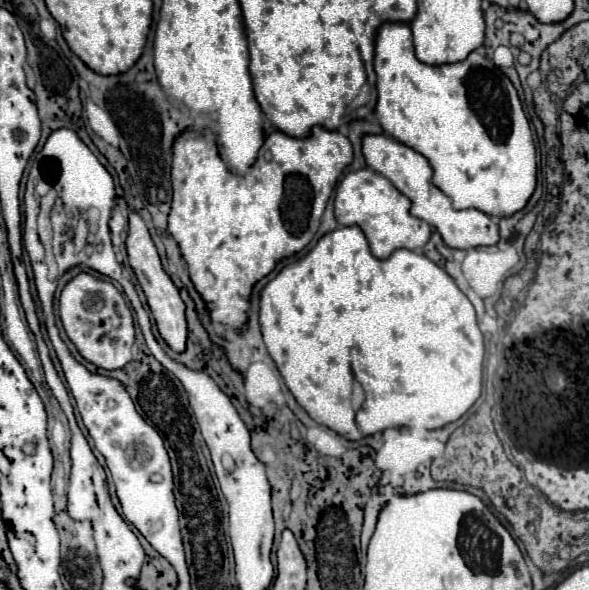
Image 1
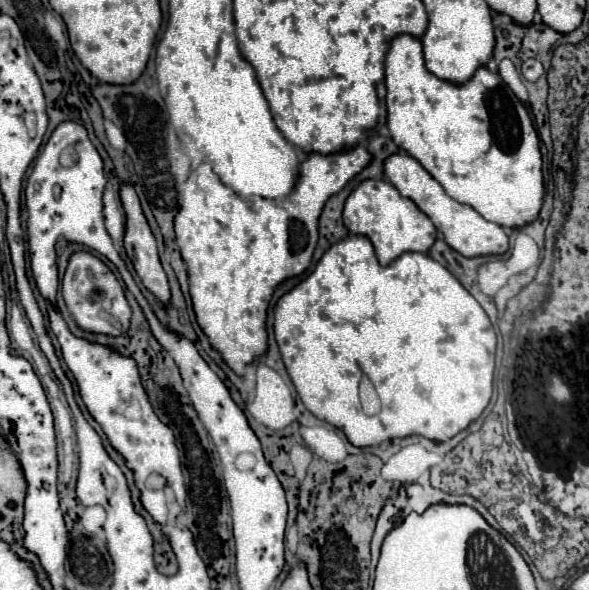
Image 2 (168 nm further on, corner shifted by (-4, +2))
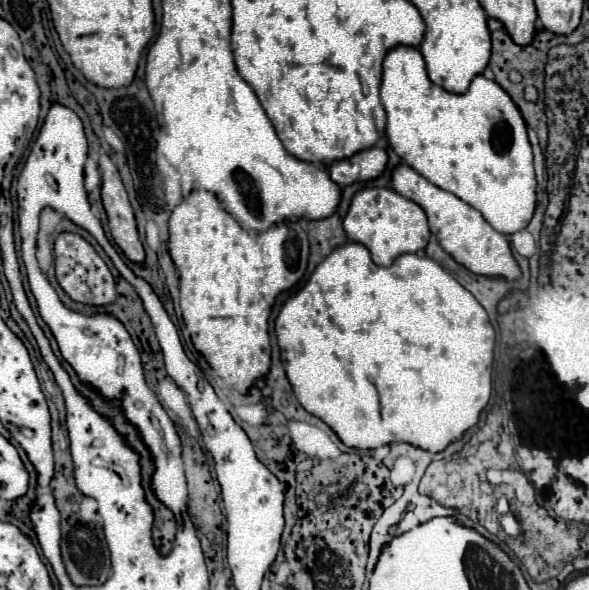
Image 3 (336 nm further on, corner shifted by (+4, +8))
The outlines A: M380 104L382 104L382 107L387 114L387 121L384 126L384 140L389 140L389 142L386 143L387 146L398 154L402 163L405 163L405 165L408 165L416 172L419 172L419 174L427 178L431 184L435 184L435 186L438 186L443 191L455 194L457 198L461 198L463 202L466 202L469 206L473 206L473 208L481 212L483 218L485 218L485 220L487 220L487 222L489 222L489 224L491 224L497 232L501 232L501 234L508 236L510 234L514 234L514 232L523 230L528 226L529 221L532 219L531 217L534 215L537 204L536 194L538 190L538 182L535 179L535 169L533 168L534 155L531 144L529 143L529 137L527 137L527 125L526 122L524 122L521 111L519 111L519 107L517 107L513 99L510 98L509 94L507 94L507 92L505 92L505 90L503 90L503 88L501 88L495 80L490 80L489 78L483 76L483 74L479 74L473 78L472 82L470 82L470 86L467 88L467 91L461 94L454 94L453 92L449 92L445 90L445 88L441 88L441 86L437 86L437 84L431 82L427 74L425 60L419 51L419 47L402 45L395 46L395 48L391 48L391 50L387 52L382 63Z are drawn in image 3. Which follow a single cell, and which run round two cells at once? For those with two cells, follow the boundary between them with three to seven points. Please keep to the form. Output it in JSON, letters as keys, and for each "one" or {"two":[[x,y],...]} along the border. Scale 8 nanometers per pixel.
{"A":"one"}

